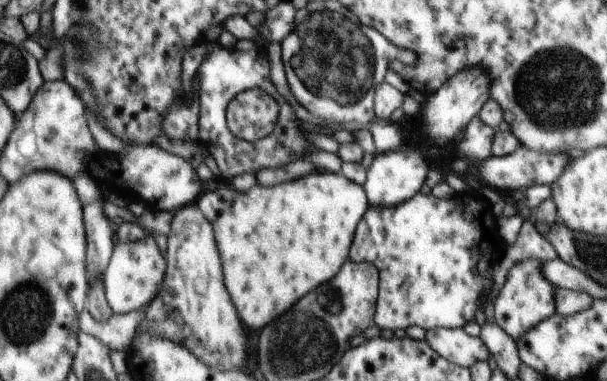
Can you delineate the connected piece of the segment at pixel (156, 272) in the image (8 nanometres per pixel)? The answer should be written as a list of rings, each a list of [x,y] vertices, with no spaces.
[[[146,233],[143,239],[134,242],[117,241],[109,265],[103,273],[105,297],[111,311],[114,314],[126,314],[148,305],[162,285],[164,271],[167,271],[166,259],[162,257],[162,251],[152,239],[152,234]]]

